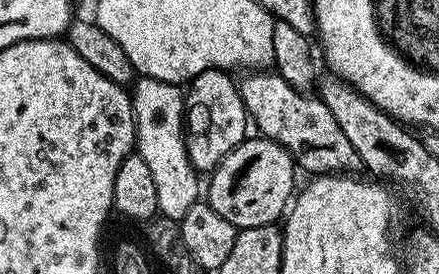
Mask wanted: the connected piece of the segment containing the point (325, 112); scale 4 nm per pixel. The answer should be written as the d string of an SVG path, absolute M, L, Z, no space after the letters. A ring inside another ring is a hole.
M269 69L247 73L243 78L246 79L238 82L238 91L249 121L251 118L258 129L255 131L261 137L280 144L310 176L345 174L363 169L356 149L352 148L351 141L344 136L344 131L336 124L332 112L318 96L292 88L292 84L284 80L284 76Z

